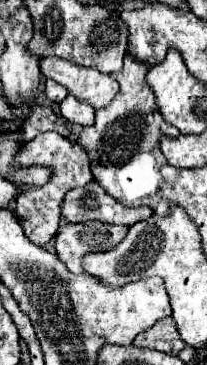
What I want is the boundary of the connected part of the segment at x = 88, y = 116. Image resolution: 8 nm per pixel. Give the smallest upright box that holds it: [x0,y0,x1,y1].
[59,94,95,126]

